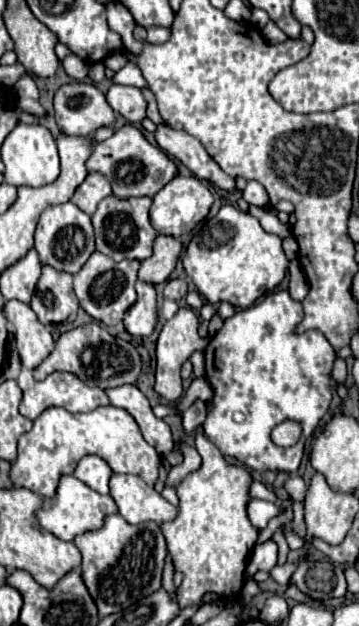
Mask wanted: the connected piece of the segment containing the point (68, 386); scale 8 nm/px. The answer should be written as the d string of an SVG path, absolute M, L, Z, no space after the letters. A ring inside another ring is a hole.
M52 373L24 391L20 413L28 419L36 419L52 405L64 407L70 413L86 413L108 403L110 401L100 387L88 387L72 373Z

